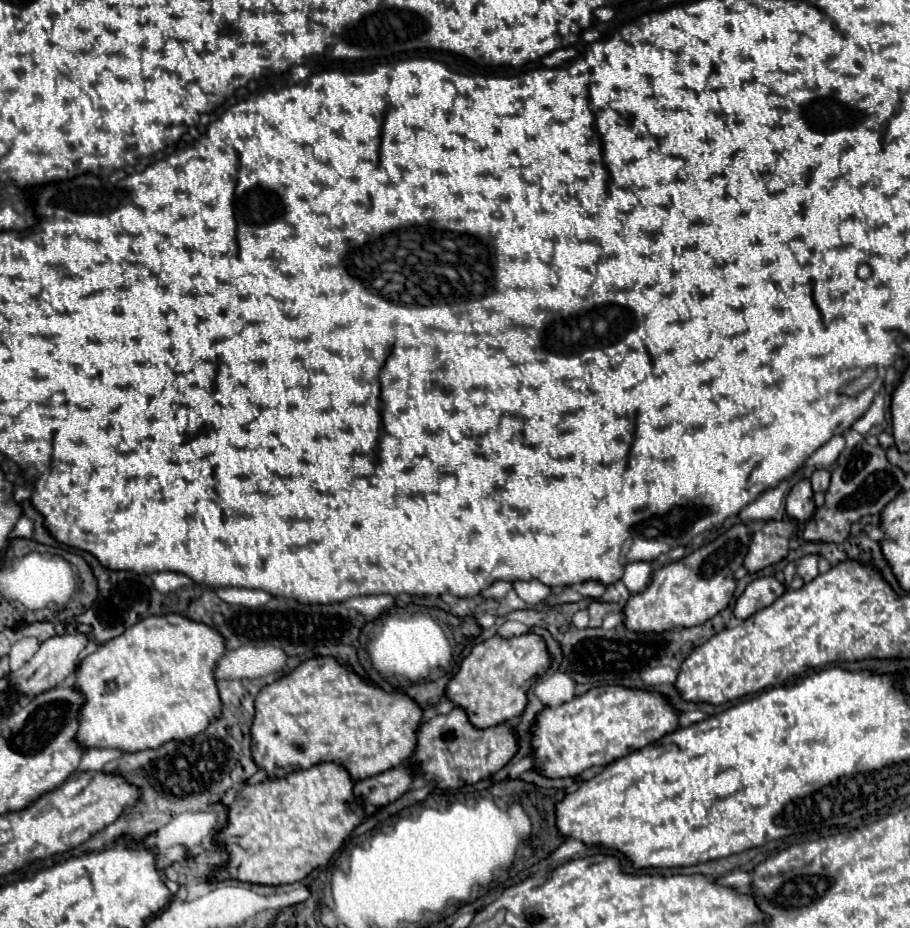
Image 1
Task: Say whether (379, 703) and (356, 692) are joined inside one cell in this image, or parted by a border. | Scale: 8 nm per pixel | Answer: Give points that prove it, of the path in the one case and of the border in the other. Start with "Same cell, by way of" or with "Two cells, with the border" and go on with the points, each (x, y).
Same cell, by way of (369, 693)

